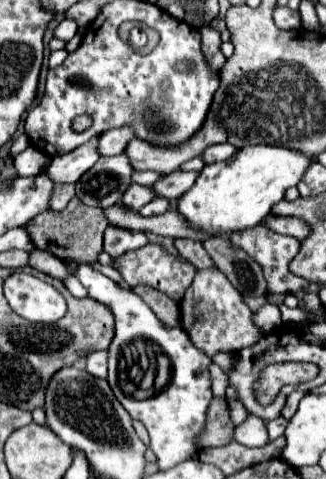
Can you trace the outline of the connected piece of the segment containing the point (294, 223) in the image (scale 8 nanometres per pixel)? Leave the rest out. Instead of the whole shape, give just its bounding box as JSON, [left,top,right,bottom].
[264,216,310,240]

